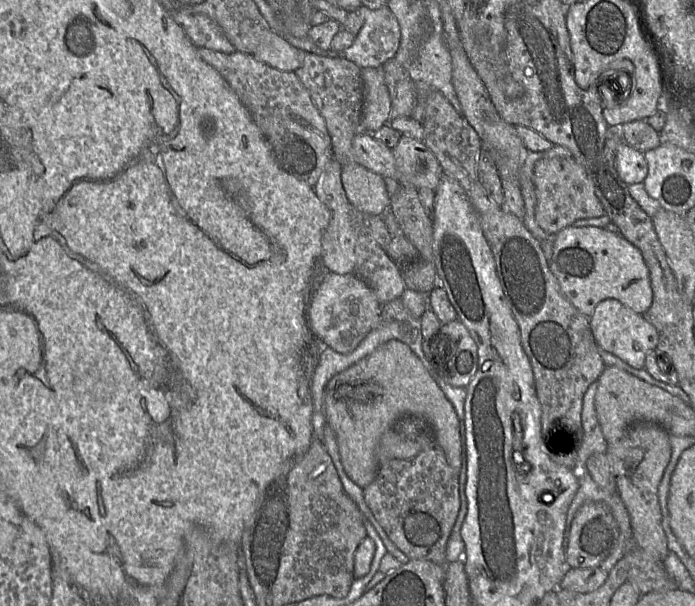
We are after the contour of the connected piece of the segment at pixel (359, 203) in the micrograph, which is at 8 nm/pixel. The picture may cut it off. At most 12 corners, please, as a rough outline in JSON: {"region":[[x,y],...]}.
{"region":[[355,162],[341,181],[355,209],[391,207],[385,178]]}

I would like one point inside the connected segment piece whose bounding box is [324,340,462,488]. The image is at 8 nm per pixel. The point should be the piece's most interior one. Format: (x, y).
(361, 403)

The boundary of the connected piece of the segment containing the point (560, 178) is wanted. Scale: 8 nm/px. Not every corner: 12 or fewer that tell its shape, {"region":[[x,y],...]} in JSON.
{"region":[[573,157],[537,161],[535,220],[550,236],[605,214]]}

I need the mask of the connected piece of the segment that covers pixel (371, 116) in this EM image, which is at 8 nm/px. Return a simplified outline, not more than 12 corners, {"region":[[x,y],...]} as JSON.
{"region":[[382,65],[361,69],[361,130],[389,125]]}

